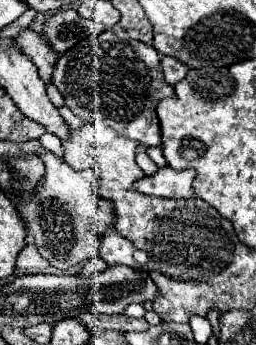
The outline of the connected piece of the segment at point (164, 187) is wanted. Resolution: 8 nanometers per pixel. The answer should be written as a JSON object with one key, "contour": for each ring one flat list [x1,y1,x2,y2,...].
{"contour":[[164,167,156,175,140,179,140,183,136,183,136,189,144,195,156,195,166,199,190,199,194,197,194,177,196,171,174,171,172,167]]}

